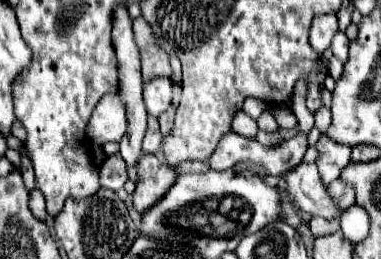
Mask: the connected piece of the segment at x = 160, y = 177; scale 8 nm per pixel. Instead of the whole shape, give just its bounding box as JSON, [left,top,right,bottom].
[133,155,177,215]

